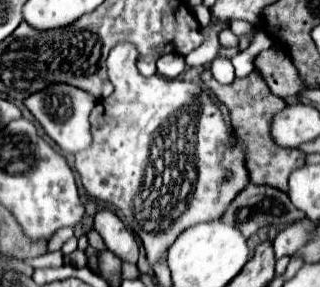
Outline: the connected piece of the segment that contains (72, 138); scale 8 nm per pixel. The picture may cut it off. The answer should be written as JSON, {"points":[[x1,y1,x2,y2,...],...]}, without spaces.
{"points":[[58,82,58,84,44,88,42,92,30,94,24,100,24,106,34,114,34,118,42,124,46,134,60,146,60,150,64,154,76,154,80,150,86,150,92,144,90,122,88,122,88,116,90,116,92,108,96,106,96,98,92,94]]}

